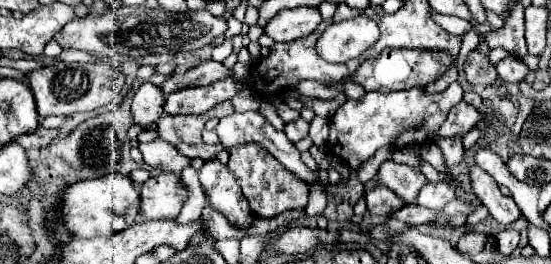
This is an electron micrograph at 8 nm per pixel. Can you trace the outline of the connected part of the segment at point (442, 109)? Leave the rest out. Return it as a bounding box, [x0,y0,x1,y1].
[328,81,464,169]

